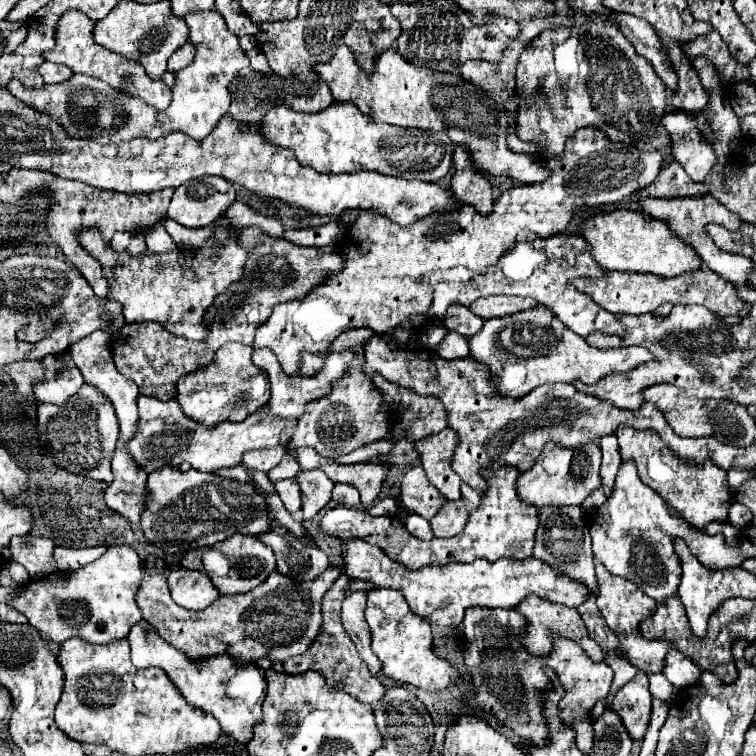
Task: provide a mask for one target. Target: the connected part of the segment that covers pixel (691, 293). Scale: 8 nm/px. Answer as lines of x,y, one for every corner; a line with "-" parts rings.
712,270
686,272
676,278
660,278
654,274
632,274
632,272
606,272
598,280
590,278
584,292
588,292
596,304
600,304
604,310
608,310
612,314
646,314
646,312
654,312
664,302
702,304
716,316
732,314
732,316
744,318
750,312
750,304
744,304
738,298
736,288

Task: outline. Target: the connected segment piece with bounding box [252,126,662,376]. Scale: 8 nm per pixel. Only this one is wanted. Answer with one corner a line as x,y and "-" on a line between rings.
580,128
574,136
566,140
566,148
560,156
548,158
540,162
542,168
550,170
550,176
544,182
538,184
522,184
516,188
510,188
498,196
498,204
494,206
492,214
480,216
472,206
462,206
458,210
432,214
412,226
400,226
392,222
388,216
368,212
364,210
356,222
354,228
336,244
336,248
346,258
346,266
342,272
332,274
322,286
314,288
304,300
294,300
286,304
278,304
266,324
262,324
256,330
254,348
270,348
282,366
282,370
290,376
298,372
300,354
304,350
312,354
322,354
330,348
332,340
338,338
342,332
352,328
370,328
378,334
392,334
400,324
408,324
412,316
426,316
432,306
432,290
428,286
428,276
434,270
448,270
454,266
464,264
468,270
476,274
484,274
488,266
496,264
500,256
510,248
516,234
520,230
534,232
540,238
548,238
552,234
564,232
564,228
570,224
574,214
580,208
598,208
604,204
620,202
638,190
650,186
658,174
662,164
660,152
636,152
636,148
628,148
620,142
610,142
600,128

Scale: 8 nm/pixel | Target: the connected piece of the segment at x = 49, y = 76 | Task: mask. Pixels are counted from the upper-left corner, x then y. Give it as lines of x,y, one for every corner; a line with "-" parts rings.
44,62
42,66
38,66
38,72
42,74
46,84
56,84
56,82
64,82
68,80
74,72
64,66
64,64
54,64
54,62

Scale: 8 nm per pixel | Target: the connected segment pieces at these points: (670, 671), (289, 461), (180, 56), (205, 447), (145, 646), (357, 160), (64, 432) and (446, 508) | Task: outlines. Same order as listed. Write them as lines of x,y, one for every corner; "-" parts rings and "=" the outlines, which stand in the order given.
670,650
664,674
672,682
672,686
676,686
678,690
684,690
690,684
694,684
696,678
700,678
702,670
688,656
684,656
682,652
678,652
678,650
672,652
=
286,454
284,458
282,458
282,462
276,466
276,468
272,468
272,472
270,472
270,480
278,480
278,478
290,478
290,476
296,476
300,472
300,468
298,468
298,462
290,456
290,454
=
186,42
184,46
180,46
180,48
170,56
168,68
184,68
184,66
188,66
190,60
194,58
194,52
196,52
196,48
194,48
190,42
=
138,396
138,410
140,410
140,424
138,432
128,444
132,458
138,462
144,472
154,472
164,464
178,466
182,462
190,462
192,468
200,472
214,472
218,468
236,466
242,462
242,454
254,448
268,448
280,444
280,432
286,426
286,420
280,416
272,416
266,408
252,412
242,422
220,422
218,426
202,426
194,420
188,420
184,412
180,412
180,404
176,400
160,402
156,398
=
140,620
130,628
128,642
132,646
132,664
136,668
162,668
174,686
180,690
184,700
204,712
210,712
226,734
238,742
248,744
252,740
252,726
262,718
262,702
266,696
264,672
254,664
236,664
232,656
210,656
210,660
188,660
184,652
164,642
156,628
146,620
=
332,102
318,114
296,112
290,106
280,104
268,110
256,126
272,144
294,150
302,166
310,166
324,174
370,170
406,180
436,182
448,174
454,152
454,142
446,132
376,124
368,120
352,102
=
84,384
80,392
64,404
38,404
38,434
42,446
54,456
58,466
106,484
112,482
110,460
118,440
118,420
112,402
108,402
102,392
96,392
92,384
=
462,484
462,498
458,502
446,502
440,512
430,520
432,534
436,538
452,538
464,530
464,524
472,510
480,506
482,494

